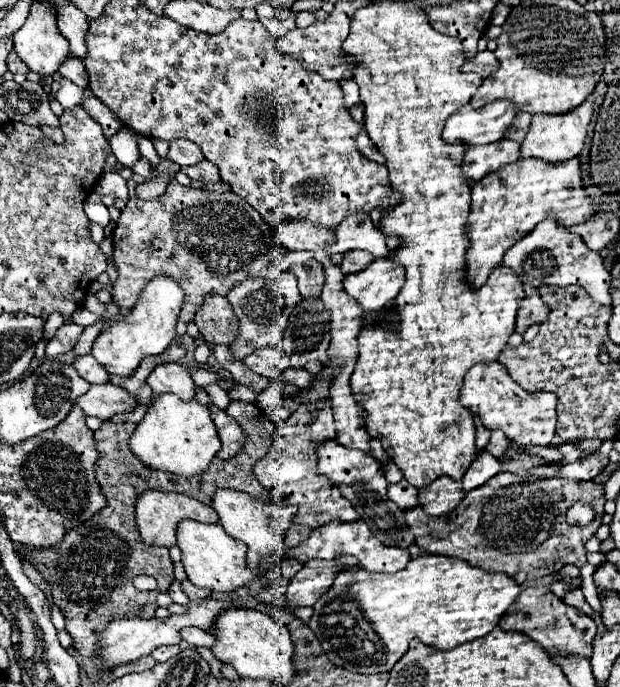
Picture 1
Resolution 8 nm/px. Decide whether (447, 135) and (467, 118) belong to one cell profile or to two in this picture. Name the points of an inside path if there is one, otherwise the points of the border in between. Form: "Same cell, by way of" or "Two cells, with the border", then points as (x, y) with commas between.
Same cell, by way of (460, 130)

